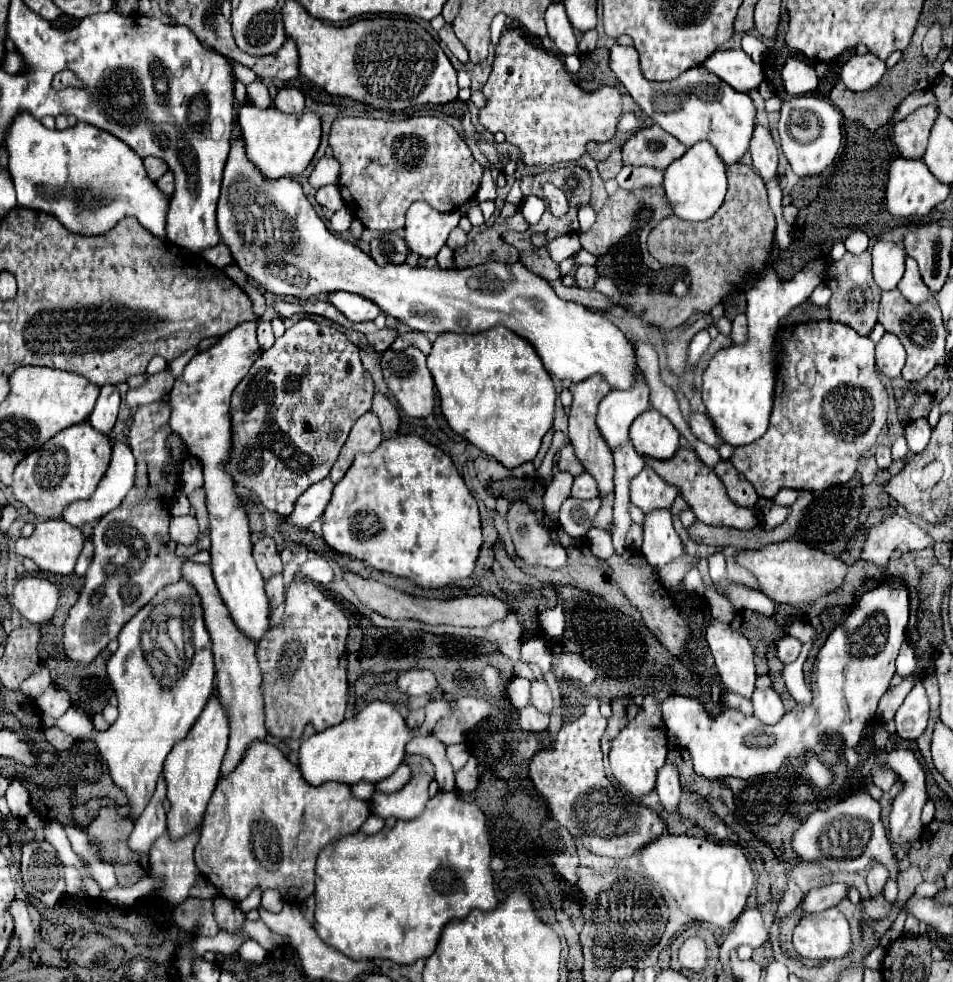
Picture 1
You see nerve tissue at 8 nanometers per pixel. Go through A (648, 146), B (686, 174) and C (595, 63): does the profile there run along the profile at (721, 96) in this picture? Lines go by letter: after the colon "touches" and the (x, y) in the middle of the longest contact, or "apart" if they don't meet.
A: touches (670, 133)
B: touches (715, 148)
C: touches (620, 82)

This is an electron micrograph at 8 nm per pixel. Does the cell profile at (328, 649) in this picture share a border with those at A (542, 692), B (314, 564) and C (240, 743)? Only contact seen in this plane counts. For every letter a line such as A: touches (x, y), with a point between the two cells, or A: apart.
A: apart
B: touches (311, 580)
C: touches (261, 688)

